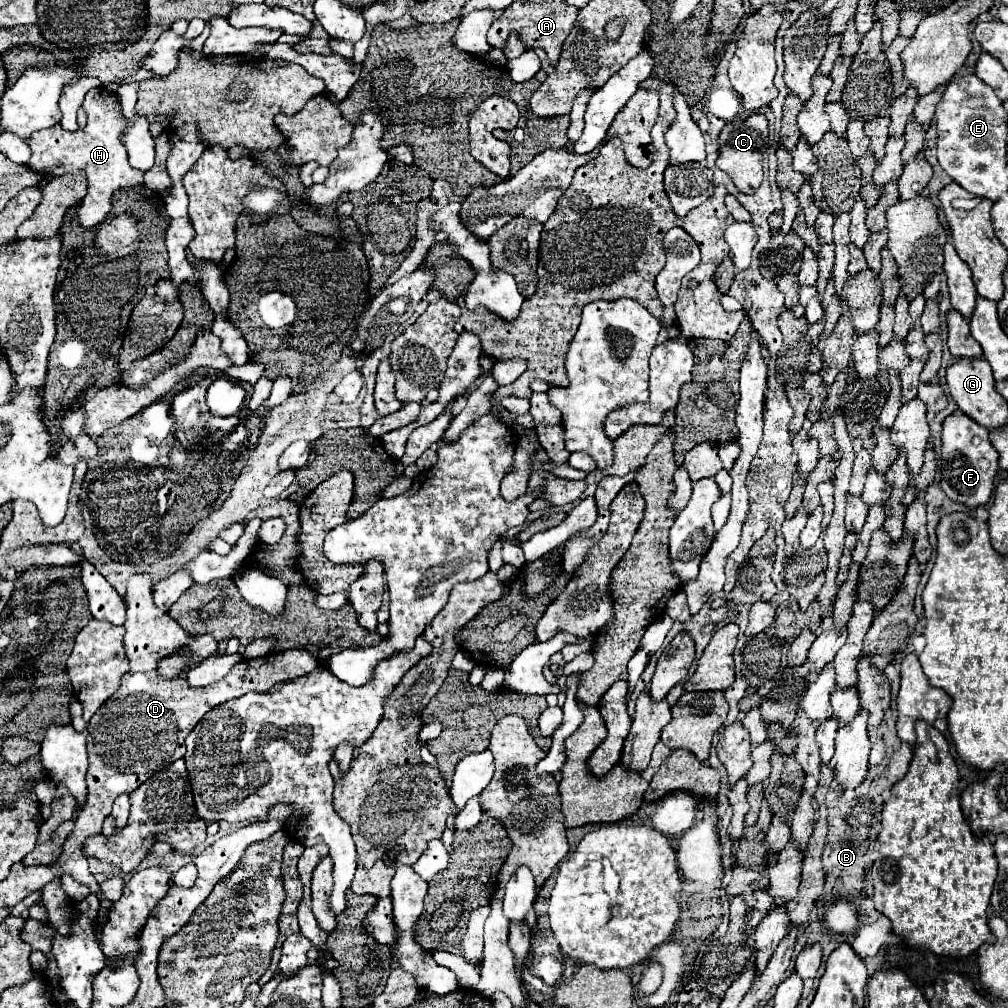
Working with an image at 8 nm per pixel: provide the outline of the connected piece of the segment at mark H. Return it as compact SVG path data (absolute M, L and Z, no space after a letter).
M97 87L87 93L83 107L89 117L87 127L83 131L79 129L71 133L71 131L65 131L61 125L55 125L51 129L41 129L33 133L29 141L33 155L27 165L33 171L45 173L51 177L85 171L89 187L87 187L87 201L83 201L79 207L79 223L83 227L95 227L109 215L113 193L123 187L143 185L143 173L129 165L125 145L119 139L119 133L125 129L119 97L107 91L105 87Z

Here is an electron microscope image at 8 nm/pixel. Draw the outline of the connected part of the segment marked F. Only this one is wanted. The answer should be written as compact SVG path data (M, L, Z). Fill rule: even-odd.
M957 411L945 419L941 441L941 489L945 495L969 509L985 505L991 499L993 479L999 471L999 453L991 445L987 429Z

